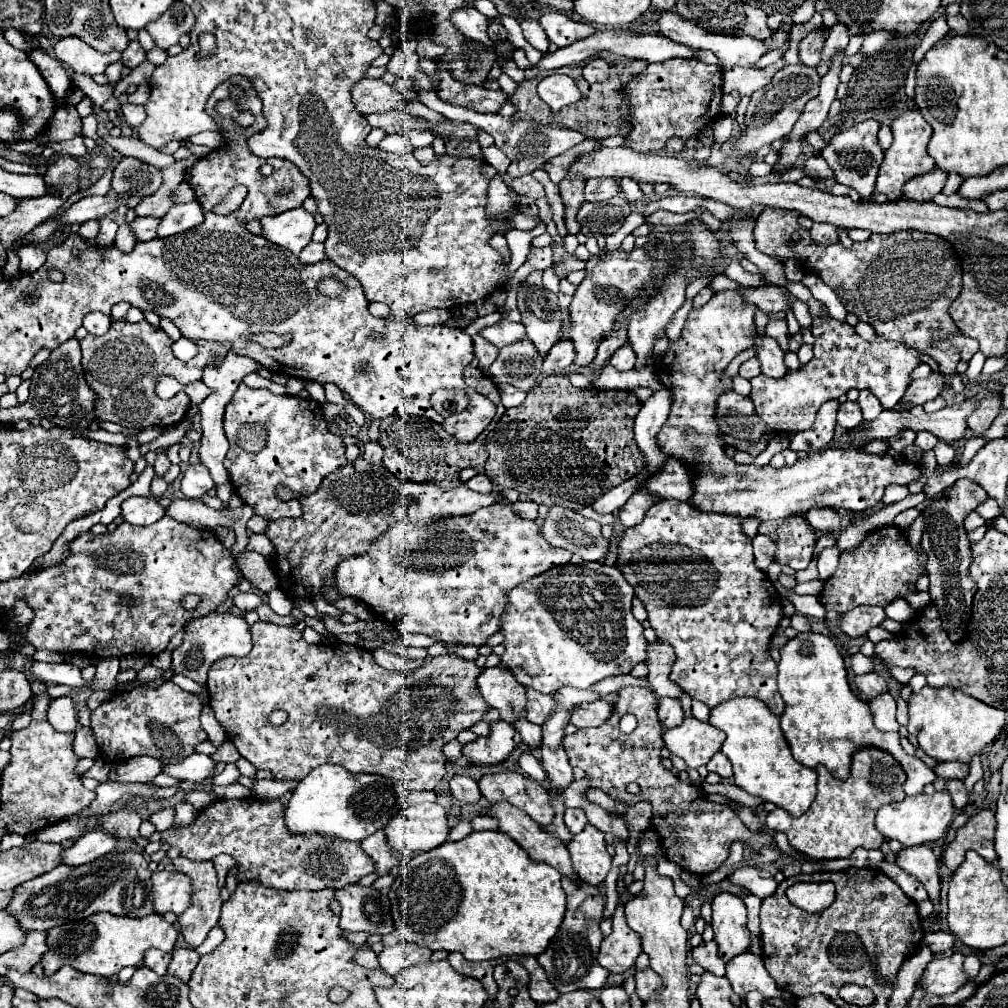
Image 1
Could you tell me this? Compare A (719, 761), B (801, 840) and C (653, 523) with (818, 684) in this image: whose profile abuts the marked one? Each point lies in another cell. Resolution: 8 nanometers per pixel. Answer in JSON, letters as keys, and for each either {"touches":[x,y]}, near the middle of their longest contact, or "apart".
{"A":"apart","B":{"touches":[851,766]},"C":{"touches":[779,692]}}

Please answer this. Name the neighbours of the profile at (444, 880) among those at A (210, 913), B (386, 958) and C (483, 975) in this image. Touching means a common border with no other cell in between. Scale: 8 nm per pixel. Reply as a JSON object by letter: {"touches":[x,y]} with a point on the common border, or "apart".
{"A":"apart","B":{"touches":[416,944]},"C":{"touches":[468,959]}}

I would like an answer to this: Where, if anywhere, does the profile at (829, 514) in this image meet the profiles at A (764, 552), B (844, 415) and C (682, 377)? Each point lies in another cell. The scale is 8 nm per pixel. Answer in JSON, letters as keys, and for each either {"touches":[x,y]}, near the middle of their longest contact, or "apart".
{"A":"apart","B":"apart","C":{"touches":[822,506]}}

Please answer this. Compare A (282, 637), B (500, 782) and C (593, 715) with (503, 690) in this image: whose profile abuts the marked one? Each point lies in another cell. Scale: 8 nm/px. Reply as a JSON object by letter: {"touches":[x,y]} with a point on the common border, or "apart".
{"A":{"touches":[480,691]},"B":"apart","C":"apart"}

